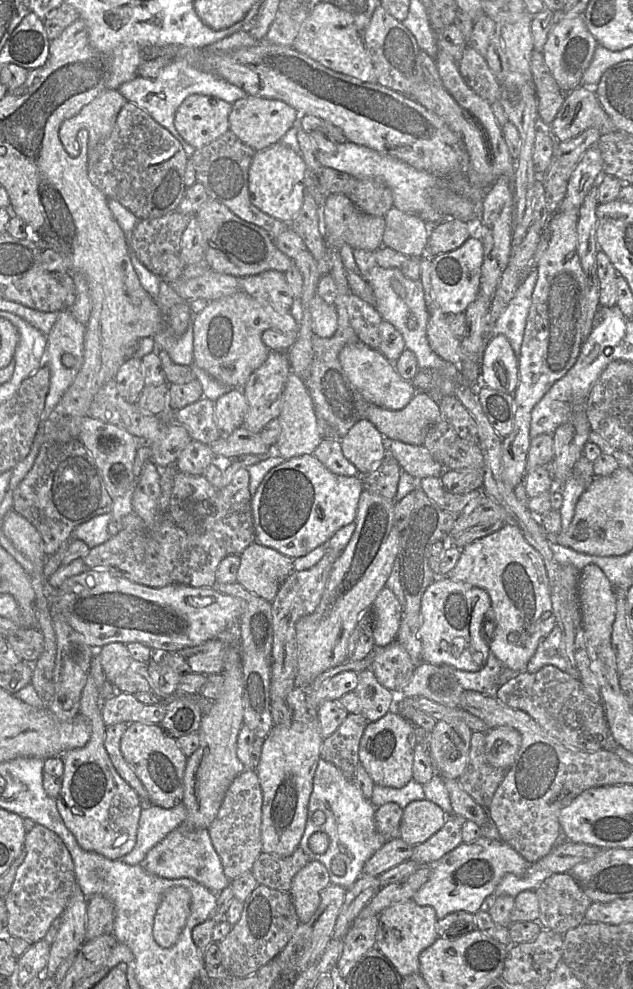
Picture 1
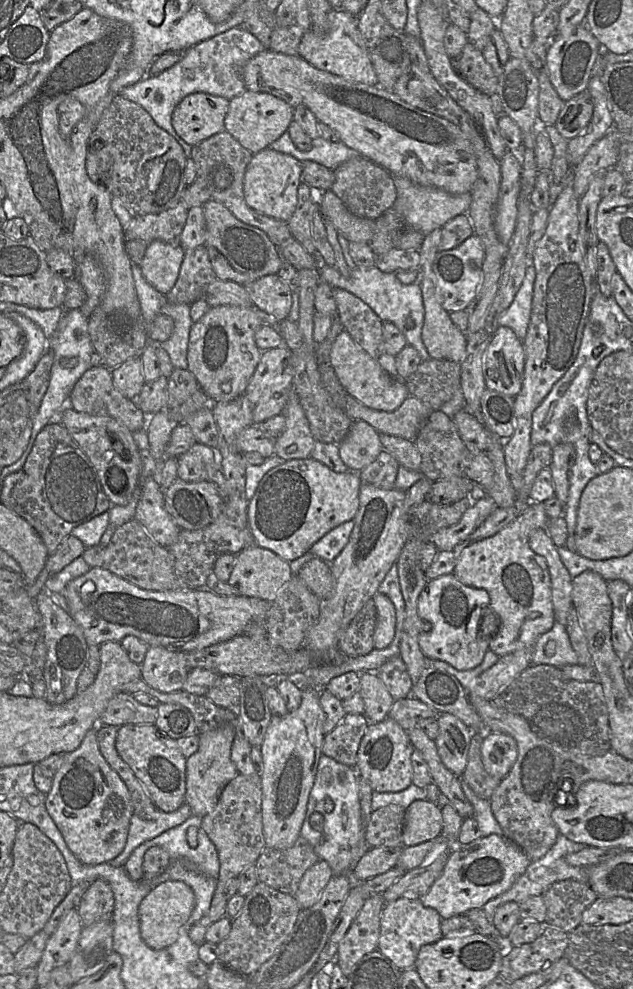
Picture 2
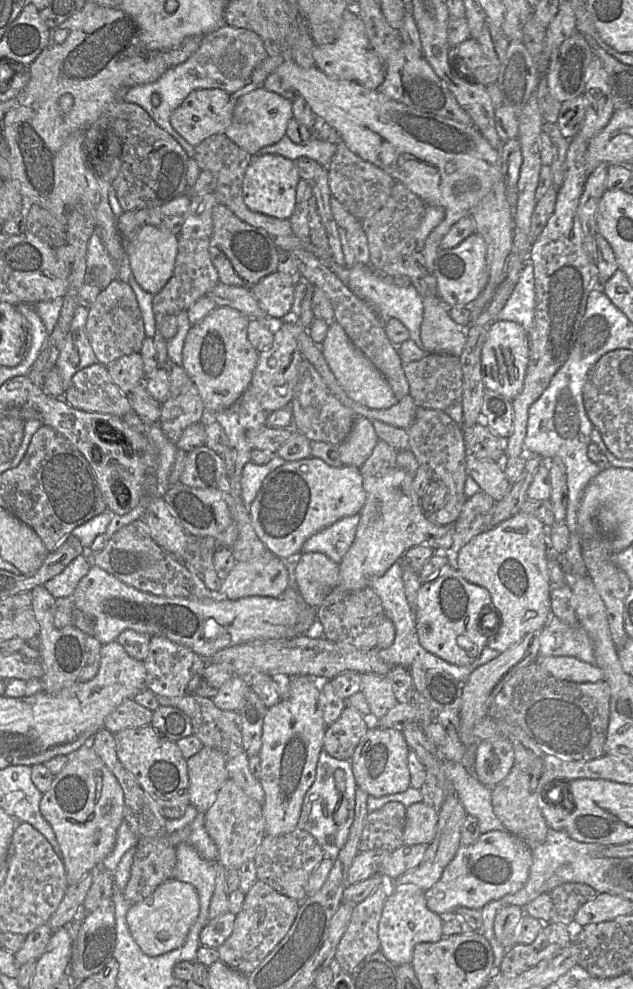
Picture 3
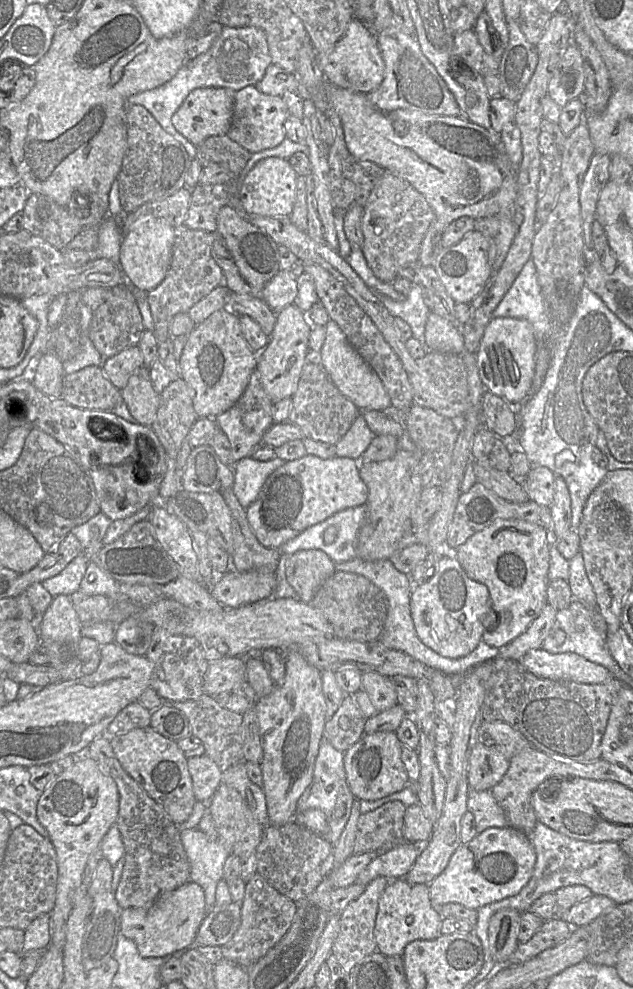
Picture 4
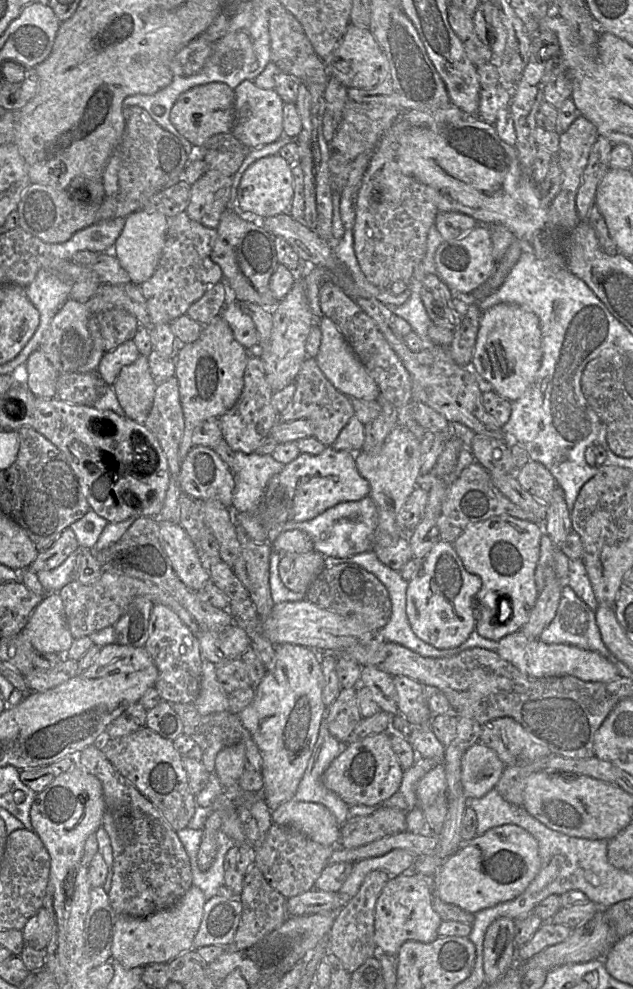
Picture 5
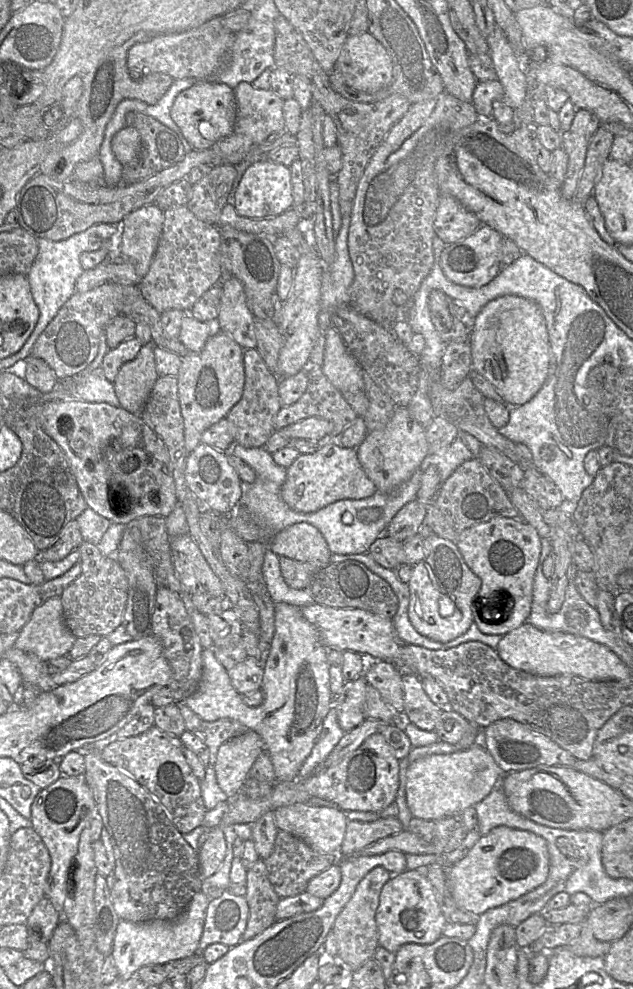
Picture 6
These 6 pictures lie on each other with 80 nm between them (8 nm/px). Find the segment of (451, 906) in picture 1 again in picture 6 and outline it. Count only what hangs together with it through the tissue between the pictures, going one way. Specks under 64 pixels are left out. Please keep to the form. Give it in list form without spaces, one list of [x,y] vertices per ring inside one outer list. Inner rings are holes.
[[[499,826],[483,836],[465,857],[446,870],[455,904],[475,916],[513,901],[545,882],[549,871],[547,842],[524,830]]]

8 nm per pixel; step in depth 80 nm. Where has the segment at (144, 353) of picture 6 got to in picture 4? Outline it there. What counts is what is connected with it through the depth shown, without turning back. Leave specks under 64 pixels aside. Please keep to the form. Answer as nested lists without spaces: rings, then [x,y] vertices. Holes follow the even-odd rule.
[[[142,366],[132,374],[127,385],[121,390],[121,396],[135,421],[151,427],[159,408],[160,398],[153,389],[149,367]]]

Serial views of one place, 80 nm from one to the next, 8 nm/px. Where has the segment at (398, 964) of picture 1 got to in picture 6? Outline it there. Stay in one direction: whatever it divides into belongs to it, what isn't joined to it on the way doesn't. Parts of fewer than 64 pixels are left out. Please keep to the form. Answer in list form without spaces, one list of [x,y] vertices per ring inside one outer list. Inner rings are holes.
[[[405,870],[391,876],[382,887],[375,920],[379,946],[396,953],[406,943],[432,944],[442,936],[445,917],[424,871]]]

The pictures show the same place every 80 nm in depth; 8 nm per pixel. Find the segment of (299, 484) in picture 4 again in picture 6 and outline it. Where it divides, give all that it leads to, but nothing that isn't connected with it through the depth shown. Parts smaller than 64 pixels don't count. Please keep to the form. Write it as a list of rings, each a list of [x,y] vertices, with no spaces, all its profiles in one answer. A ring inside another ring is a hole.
[[[331,443],[322,445],[313,454],[300,454],[286,474],[281,498],[289,508],[302,513],[316,512],[339,500],[368,498],[377,491],[358,460],[357,450]]]

